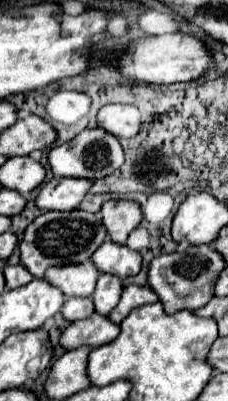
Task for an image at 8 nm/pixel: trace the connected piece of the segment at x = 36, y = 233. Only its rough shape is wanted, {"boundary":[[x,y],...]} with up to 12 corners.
{"boundary":[[43,212],[19,242],[21,264],[89,260],[107,238],[99,212]]}

